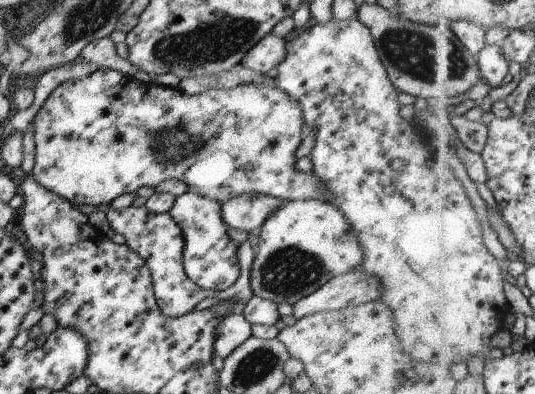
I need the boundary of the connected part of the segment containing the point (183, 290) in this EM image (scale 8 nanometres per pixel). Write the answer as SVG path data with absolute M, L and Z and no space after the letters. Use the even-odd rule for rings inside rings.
M130 205L117 210L109 208L105 215L114 232L121 234L124 243L146 262L150 270L156 305L163 316L175 318L187 314L193 311L195 304L205 297L214 298L215 301L235 298L240 303L241 300L249 299L252 295L249 270L253 264L254 253L247 239L236 248L238 265L240 266L237 280L224 291L205 290L191 282L184 273L182 267L182 248L184 245L182 230L168 212L155 214L149 212L143 205L139 207Z

